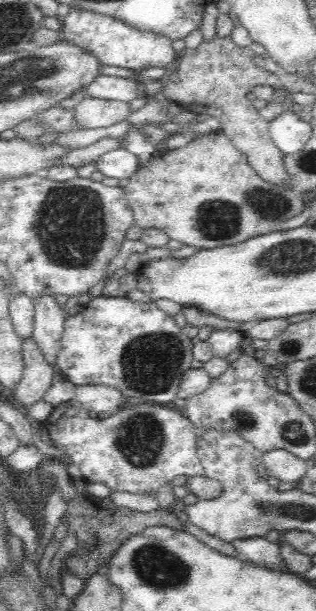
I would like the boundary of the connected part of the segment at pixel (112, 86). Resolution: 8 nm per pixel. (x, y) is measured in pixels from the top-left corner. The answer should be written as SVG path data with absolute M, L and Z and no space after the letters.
M109 75L98 76L86 90L88 97L128 103L141 95L140 84L134 79Z

